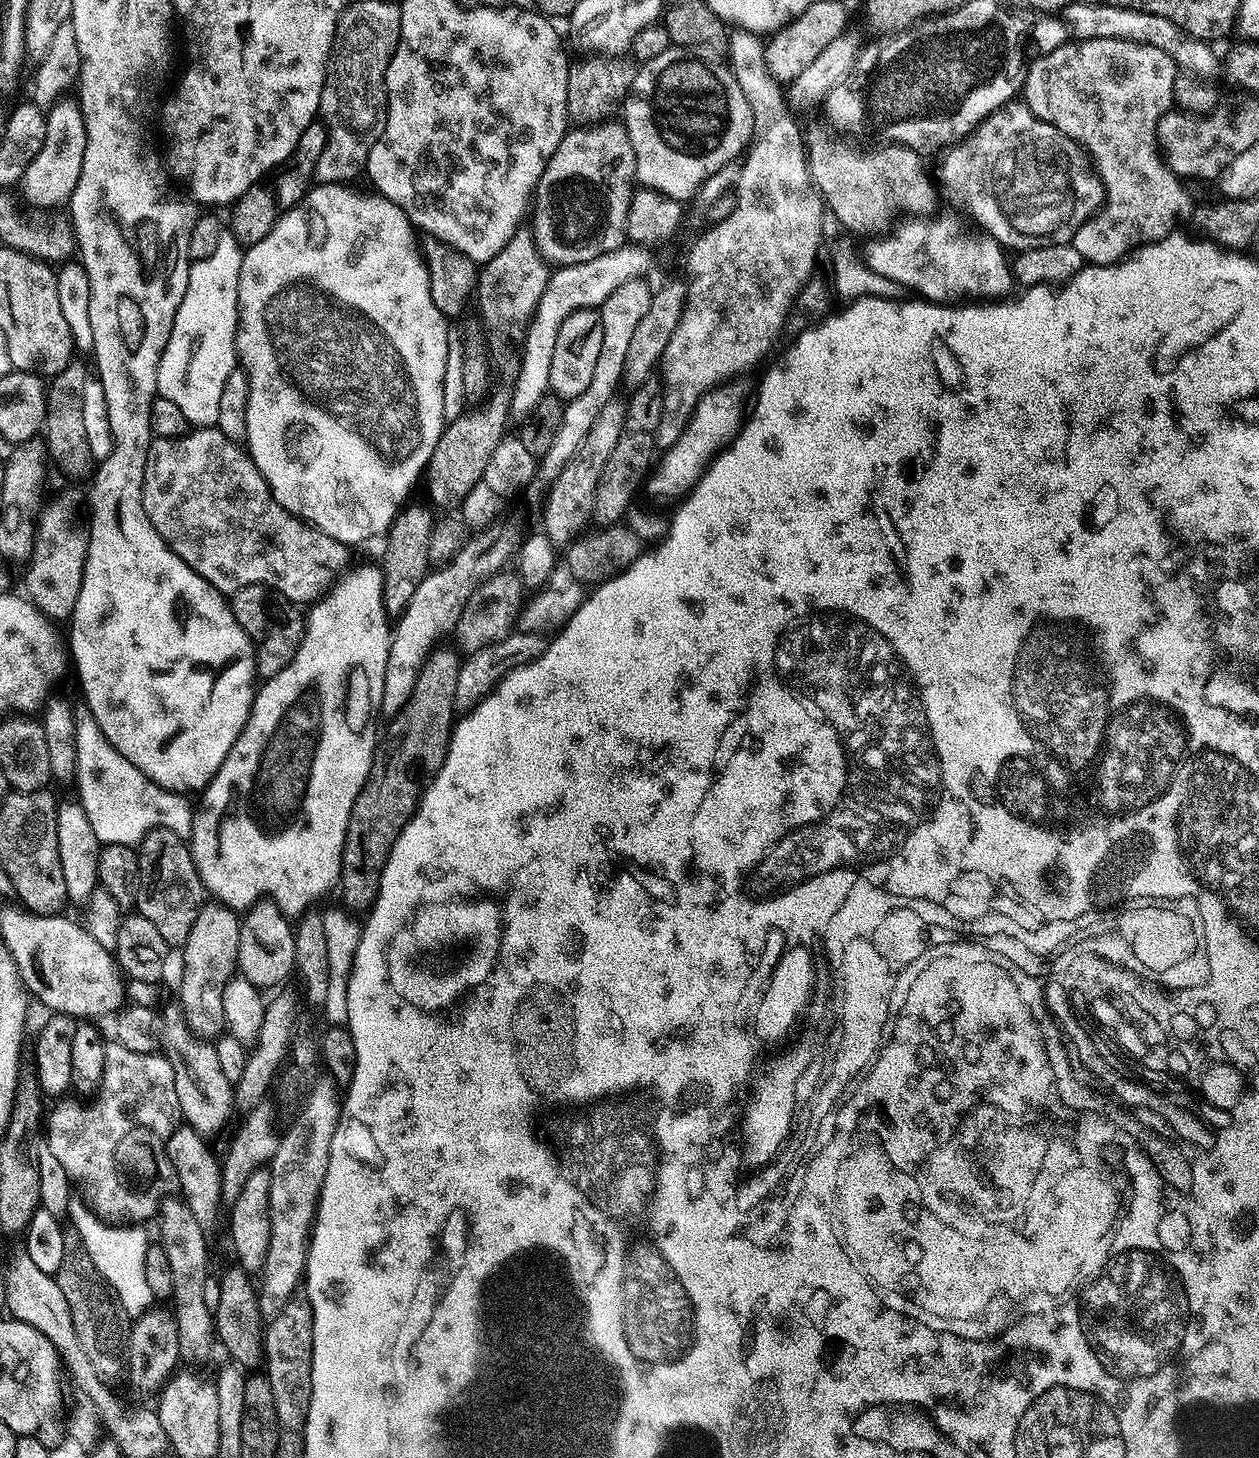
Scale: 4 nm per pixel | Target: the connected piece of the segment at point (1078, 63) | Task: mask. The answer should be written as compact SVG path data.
M1118 38L1066 42L1058 50L1037 57L1024 73L1023 103L1037 120L1054 125L1076 141L1094 161L1096 175L1104 183L1104 203L1074 234L1071 242L1074 250L1088 264L1119 264L1137 249L1173 235L1177 231L1176 223L1187 221L1194 207L1181 177L1172 173L1156 142L1156 123L1174 104L1172 84L1178 75L1174 61L1154 46Z

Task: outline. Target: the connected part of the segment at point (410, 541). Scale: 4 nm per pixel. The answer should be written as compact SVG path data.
M409 503L400 509L392 520L386 533L388 549L384 552L384 589L382 590L383 606L390 618L398 618L412 598L414 590L422 582L422 578L430 571L430 534L434 523L433 509L423 508L420 504Z

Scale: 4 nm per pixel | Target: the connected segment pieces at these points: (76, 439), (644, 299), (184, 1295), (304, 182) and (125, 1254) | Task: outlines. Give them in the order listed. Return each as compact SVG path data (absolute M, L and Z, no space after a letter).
M74 358L58 375L47 381L46 418L42 429L46 437L46 447L53 465L56 464L68 476L91 477L94 461L90 454L89 439L86 438L86 425L82 414L82 397L86 391L86 382L90 379L90 368Z
M641 278L622 282L622 286L618 286L618 290L614 290L614 294L610 294L610 298L606 298L606 302L600 305L598 311L602 322L602 348L598 356L598 363L595 365L594 376L590 381L590 386L581 397L567 401L563 405L561 425L558 426L548 451L544 456L539 457L535 474L537 481L551 482L562 474L562 470L568 465L570 458L574 458L578 446L582 446L582 440L586 438L586 434L590 434L590 428L597 421L598 414L602 414L602 408L606 406L606 402L610 402L617 395L616 387L618 389L621 387L624 378L626 349L630 347L634 330L638 327L638 321L646 315L646 310L650 310L654 288L646 281L647 279Z
M169 1198L160 1205L159 1243L166 1250L166 1258L170 1258L170 1274L174 1274L174 1290L171 1303L176 1304L174 1317L180 1343L180 1356L184 1360L204 1360L212 1352L214 1346L213 1313L206 1308L205 1283L210 1277L208 1270L208 1240L206 1230L198 1226L198 1218L190 1214L188 1205L181 1199Z
M314 122L306 126L306 130L302 130L302 138L296 149L263 180L250 186L250 190L246 190L246 194L239 196L236 203L231 205L230 231L241 246L262 242L262 238L270 234L270 230L280 221L280 217L308 195L308 189L314 180L314 166L318 166L318 158L327 141L328 130L323 123Z
M73 1200L68 1204L68 1220L78 1232L77 1239L89 1254L97 1272L106 1278L108 1284L116 1292L124 1312L129 1317L137 1318L153 1305L154 1298L147 1285L145 1258L150 1237L139 1225L110 1225L100 1219L97 1214L82 1200Z

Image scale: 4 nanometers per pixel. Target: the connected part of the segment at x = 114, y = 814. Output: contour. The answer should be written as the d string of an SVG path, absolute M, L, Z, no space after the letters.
M80 706L75 709L77 726L77 768L75 776L75 787L80 787L80 803L86 810L86 818L90 818L90 827L94 834L98 834L101 845L109 844L129 844L131 846L139 845L144 835L155 828L165 828L174 830L174 834L188 838L192 834L192 818L194 815L193 805L188 805L183 795L178 792L171 792L162 786L158 786L134 762L122 758L114 746L110 746L108 739L102 734L98 722L94 722L92 711L86 706Z

